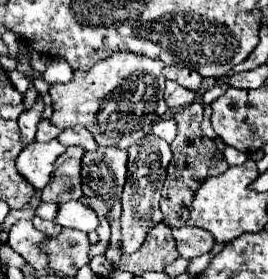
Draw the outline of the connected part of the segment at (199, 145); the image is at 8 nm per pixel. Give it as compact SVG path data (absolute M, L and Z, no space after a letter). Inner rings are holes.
M199 101L175 111L173 119L177 121L177 137L169 145L173 151L173 159L167 167L167 179L161 189L161 211L163 211L163 223L167 223L169 227L181 227L189 217L189 203L193 199L193 191L197 191L197 187L205 177L219 175L229 165L225 163L217 145L201 133L199 125L203 119L203 105Z

